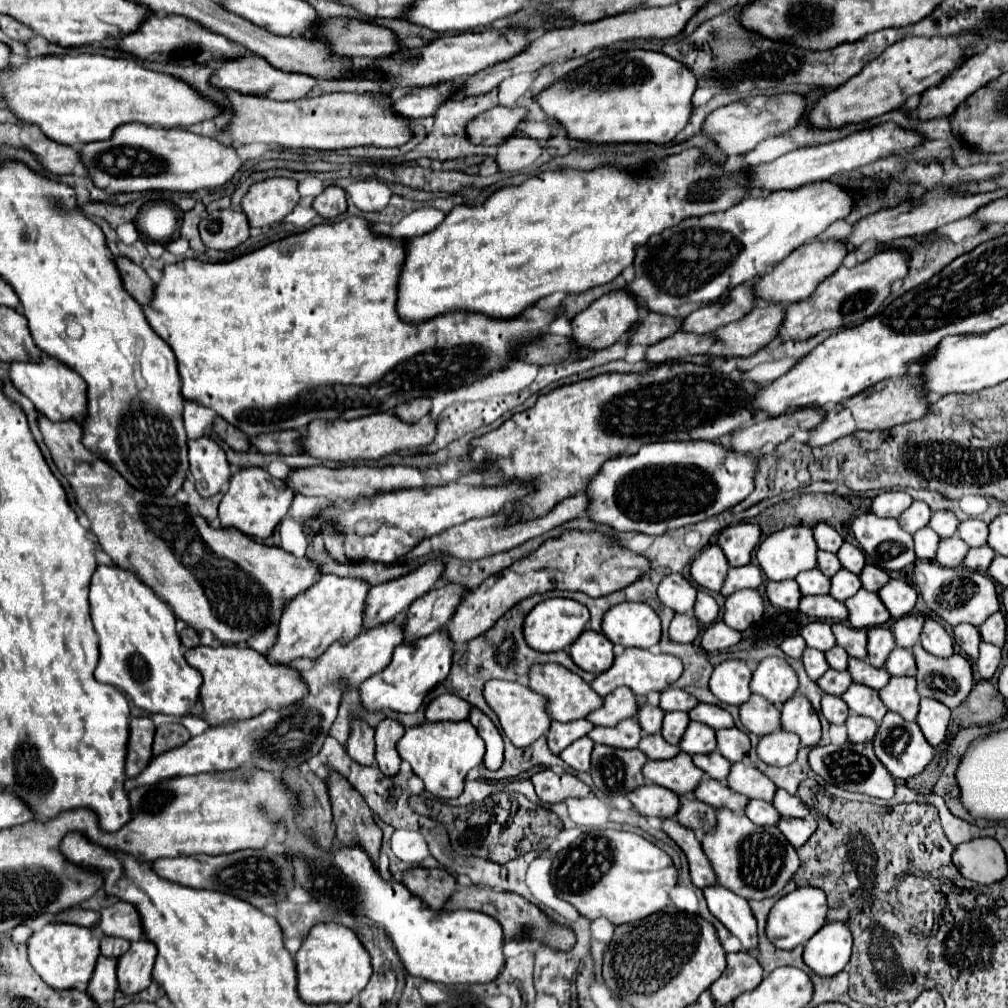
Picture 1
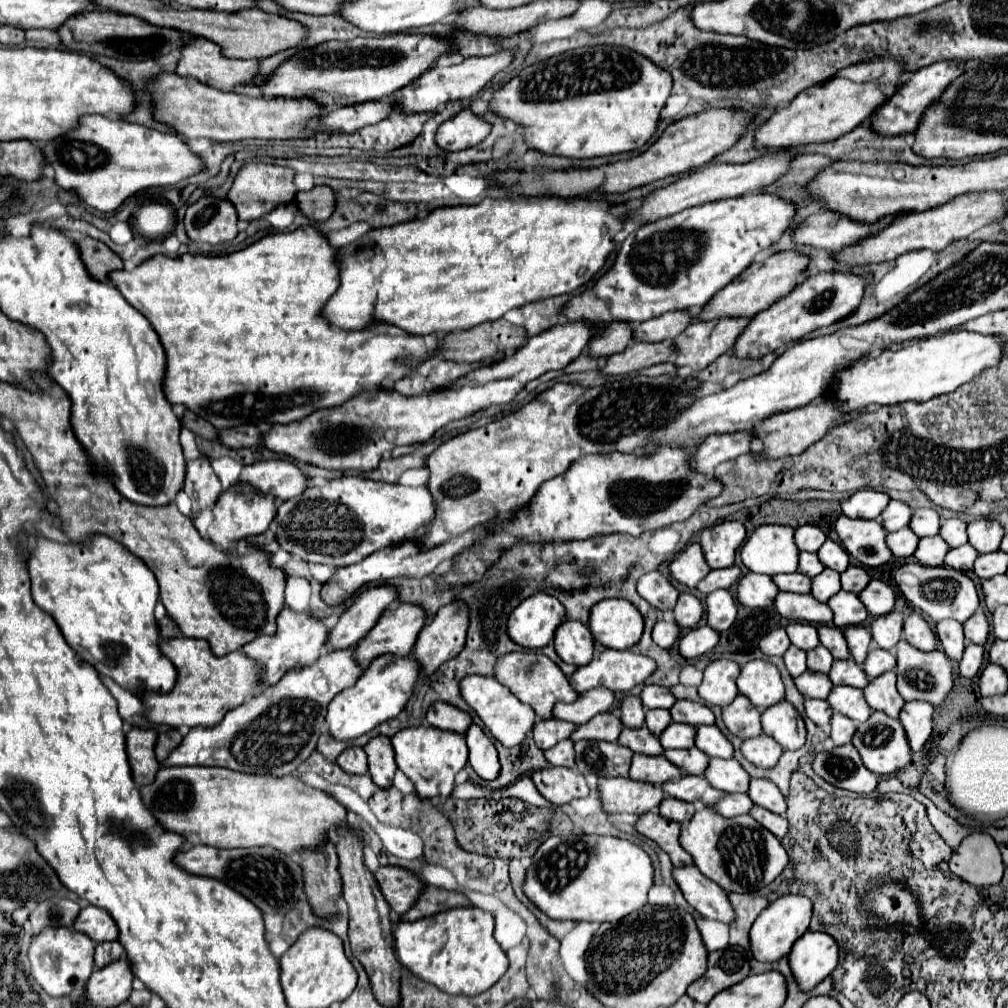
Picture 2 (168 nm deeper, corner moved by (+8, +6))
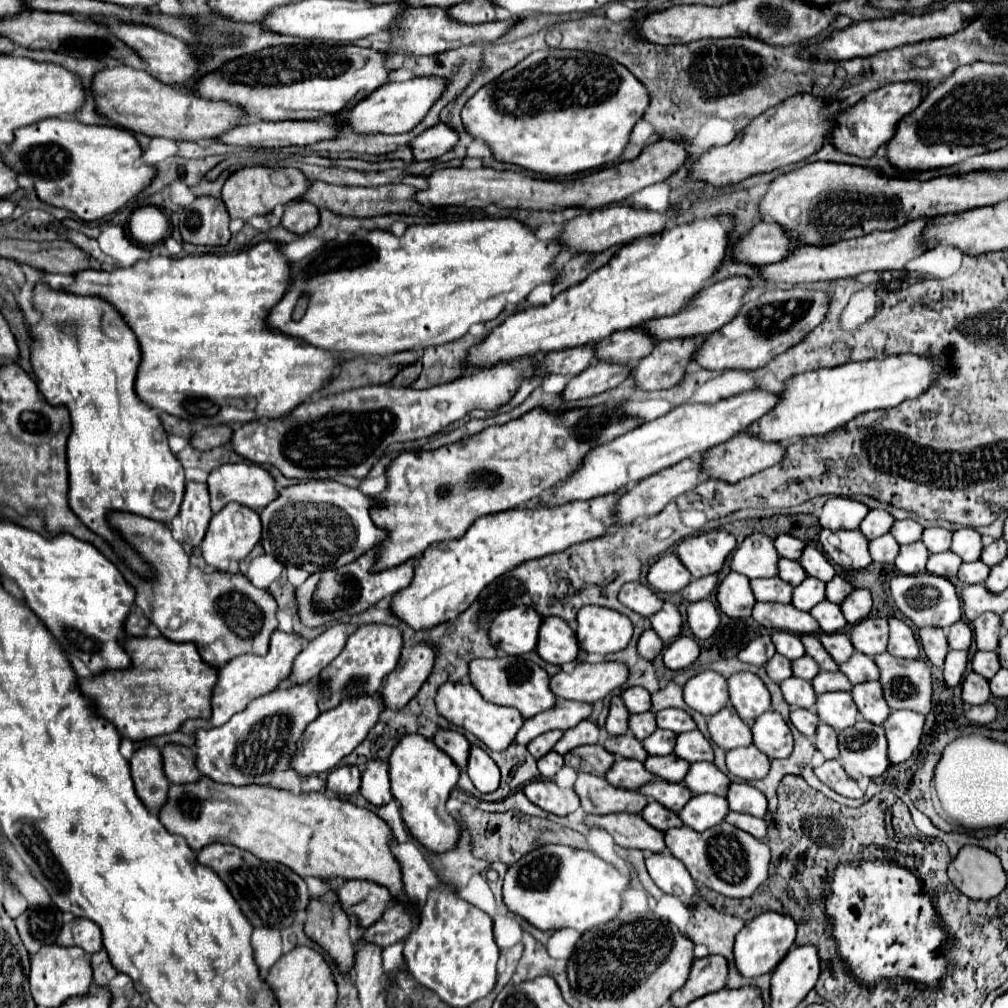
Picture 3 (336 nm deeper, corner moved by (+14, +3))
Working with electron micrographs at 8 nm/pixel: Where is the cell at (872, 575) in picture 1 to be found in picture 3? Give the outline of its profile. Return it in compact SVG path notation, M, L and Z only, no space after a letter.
M838 575L832 581L826 583L826 599L832 601L832 603L840 605L842 599L846 599L846 595L850 595L850 591L852 591L850 583L846 579L838 577Z

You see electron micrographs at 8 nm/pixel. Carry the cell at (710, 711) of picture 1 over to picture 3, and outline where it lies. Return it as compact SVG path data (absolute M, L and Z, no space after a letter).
M662 709L662 711L658 711L656 713L656 725L660 729L674 731L676 735L696 729L696 723L692 721L692 717L688 713L684 713L682 709Z

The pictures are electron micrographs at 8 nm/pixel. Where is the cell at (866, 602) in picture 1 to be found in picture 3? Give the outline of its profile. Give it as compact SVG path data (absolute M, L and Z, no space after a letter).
M822 601L816 607L812 607L810 615L818 621L820 631L824 631L824 633L836 633L846 625L846 621L842 619L840 605L830 603L830 601Z

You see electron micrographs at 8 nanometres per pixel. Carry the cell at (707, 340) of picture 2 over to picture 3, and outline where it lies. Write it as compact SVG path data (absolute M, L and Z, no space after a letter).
M702 337L662 341L652 349L648 357L630 367L630 377L642 391L674 387L686 375L690 355L694 353L694 345L698 347L698 343L702 343Z

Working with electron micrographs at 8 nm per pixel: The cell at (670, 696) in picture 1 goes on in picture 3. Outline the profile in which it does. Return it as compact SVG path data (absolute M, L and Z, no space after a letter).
M630 687L620 697L622 697L622 701L630 713L650 711L650 693L642 687Z

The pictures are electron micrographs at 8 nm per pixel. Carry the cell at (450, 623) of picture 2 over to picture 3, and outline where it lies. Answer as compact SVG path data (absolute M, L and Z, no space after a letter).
M418 643L418 647L404 647L396 669L386 677L386 683L380 691L384 709L406 707L428 679L432 663L434 651L430 651L426 643Z

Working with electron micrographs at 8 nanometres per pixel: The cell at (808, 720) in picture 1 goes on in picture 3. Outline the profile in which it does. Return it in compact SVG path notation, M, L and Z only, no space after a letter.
M766 711L760 715L754 725L754 745L768 755L768 759L784 759L792 751L792 733L786 725L786 721L776 711Z

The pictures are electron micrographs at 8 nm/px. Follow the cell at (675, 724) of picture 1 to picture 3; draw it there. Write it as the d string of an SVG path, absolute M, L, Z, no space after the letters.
M646 711L640 715L630 715L628 717L628 729L632 731L632 735L638 741L644 741L656 729L656 715L652 711Z

